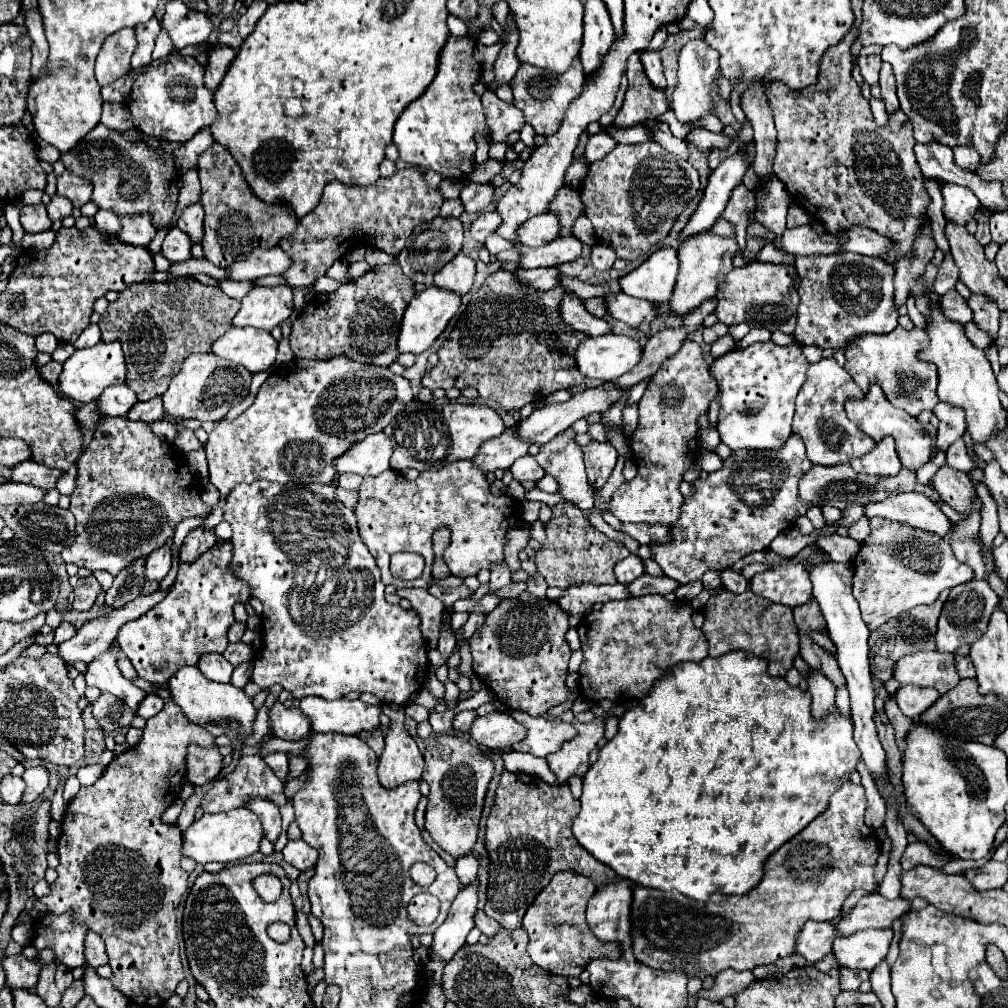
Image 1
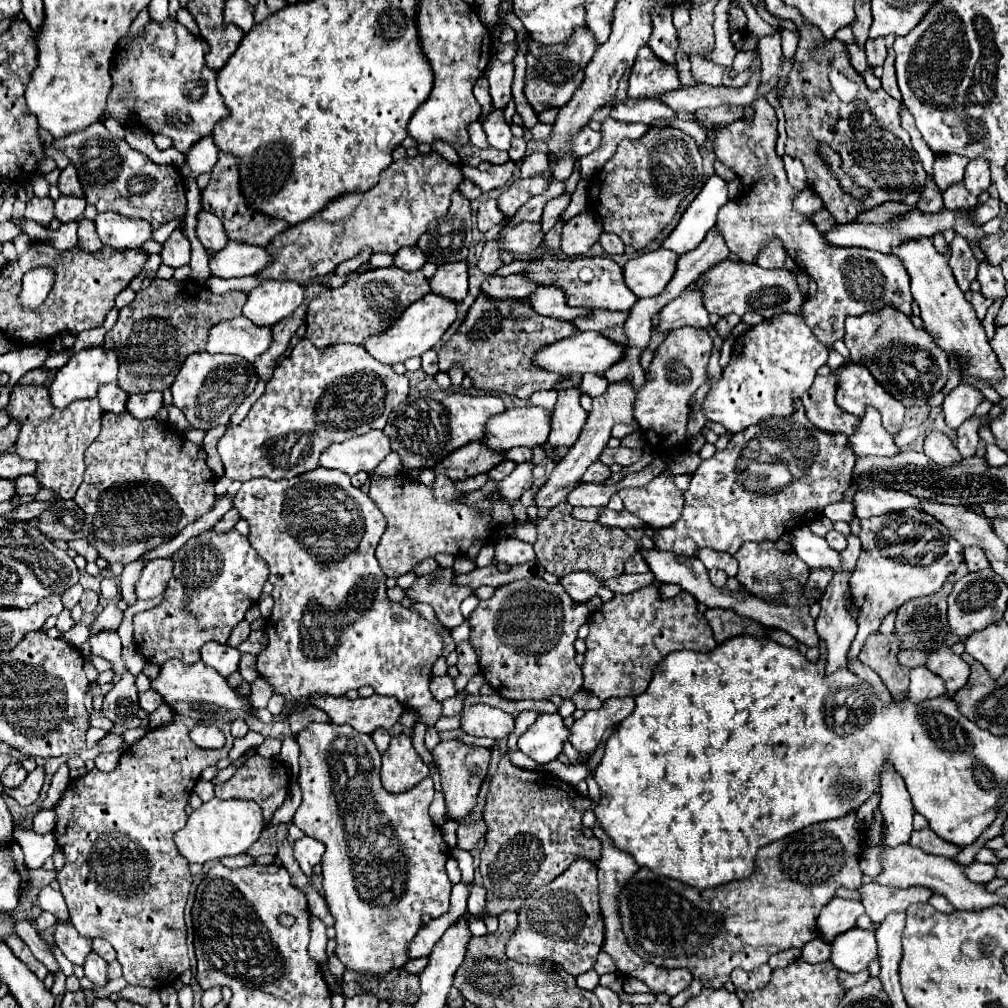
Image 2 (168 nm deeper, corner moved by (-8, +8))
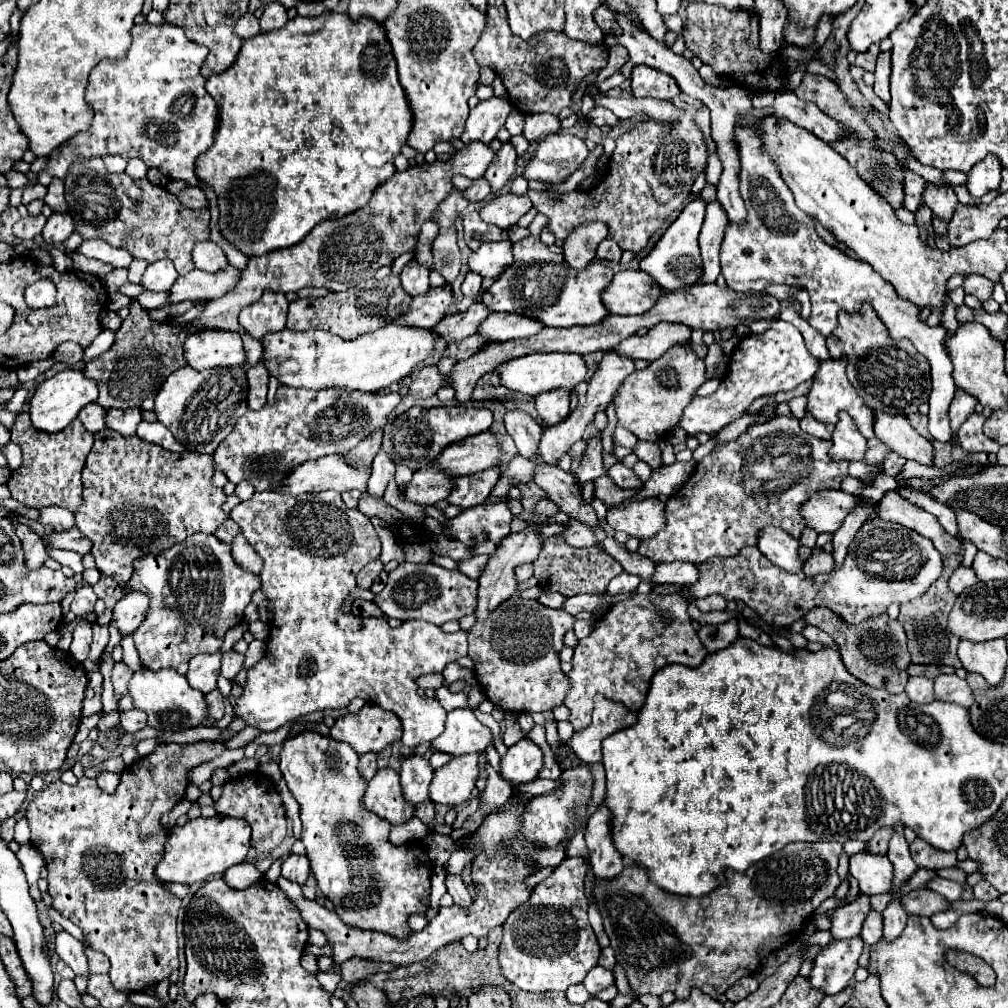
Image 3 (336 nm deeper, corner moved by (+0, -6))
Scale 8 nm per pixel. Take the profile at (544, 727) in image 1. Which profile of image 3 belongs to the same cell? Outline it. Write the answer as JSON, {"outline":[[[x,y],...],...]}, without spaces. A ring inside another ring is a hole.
{"outline":[[[523,738],[517,744],[513,744],[501,758],[501,776],[513,782],[531,782],[539,776],[541,768],[543,752],[529,738]]]}

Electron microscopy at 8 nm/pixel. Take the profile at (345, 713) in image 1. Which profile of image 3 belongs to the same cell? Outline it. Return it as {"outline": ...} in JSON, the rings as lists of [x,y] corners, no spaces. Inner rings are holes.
{"outline":[[[365,704],[357,714],[347,714],[335,720],[331,726],[331,738],[347,742],[353,746],[357,754],[367,754],[367,752],[381,752],[387,744],[393,744],[395,740],[401,738],[401,722],[393,712],[387,712],[375,704]]]}

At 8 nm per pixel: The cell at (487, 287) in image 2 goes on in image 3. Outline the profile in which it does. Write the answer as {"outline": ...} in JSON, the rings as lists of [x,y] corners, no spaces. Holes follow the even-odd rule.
{"outline":[[[477,302],[465,312],[443,318],[433,330],[439,336],[443,336],[447,342],[463,340],[463,338],[475,334],[479,330],[479,322],[483,322],[483,318],[487,318],[489,314],[491,314],[491,310],[487,310],[487,306],[483,306],[483,302]]]}

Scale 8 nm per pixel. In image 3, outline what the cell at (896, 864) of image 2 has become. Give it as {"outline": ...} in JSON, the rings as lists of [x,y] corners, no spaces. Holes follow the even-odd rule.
{"outline":[[[867,852],[853,854],[849,860],[849,874],[859,880],[861,894],[891,894],[895,872],[887,856],[873,856]]]}

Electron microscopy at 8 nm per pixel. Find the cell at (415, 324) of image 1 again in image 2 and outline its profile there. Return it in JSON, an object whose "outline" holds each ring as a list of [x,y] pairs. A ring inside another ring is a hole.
{"outline":[[[427,294],[421,300],[413,302],[399,316],[399,320],[395,320],[395,324],[391,324],[387,330],[383,330],[375,336],[369,336],[363,342],[363,348],[367,350],[369,356],[373,356],[375,360],[379,360],[383,364],[389,364],[389,366],[405,362],[407,358],[413,358],[413,356],[421,356],[423,352],[431,350],[439,342],[439,338],[445,334],[445,330],[455,322],[455,314],[457,314],[455,308],[457,308],[455,302],[451,302],[443,296]]]}

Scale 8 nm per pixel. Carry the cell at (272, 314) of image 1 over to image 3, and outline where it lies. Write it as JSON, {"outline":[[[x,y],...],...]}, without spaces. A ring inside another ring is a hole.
{"outline":[[[263,292],[263,296],[241,310],[239,324],[245,328],[247,334],[251,334],[257,340],[263,340],[263,336],[279,332],[285,328],[287,320],[287,298],[281,292]]]}

